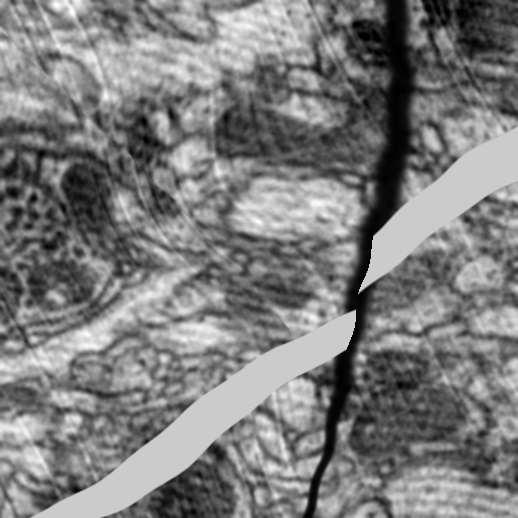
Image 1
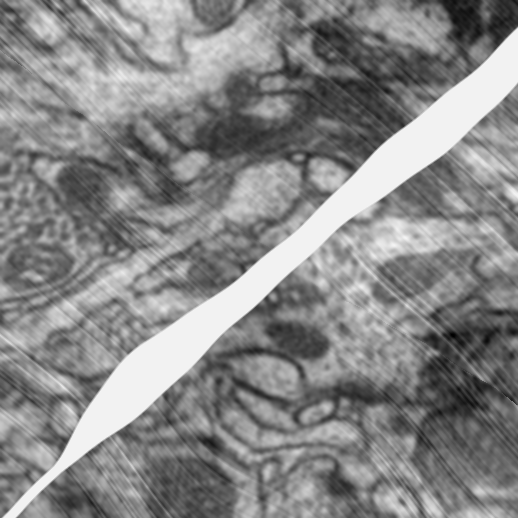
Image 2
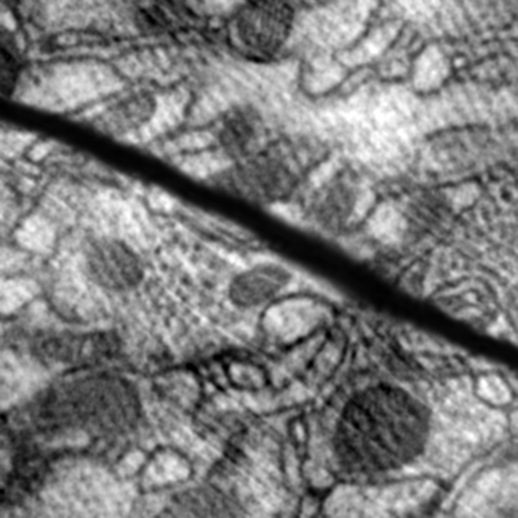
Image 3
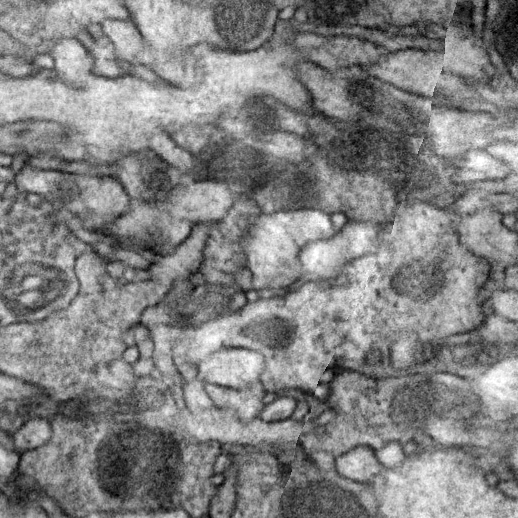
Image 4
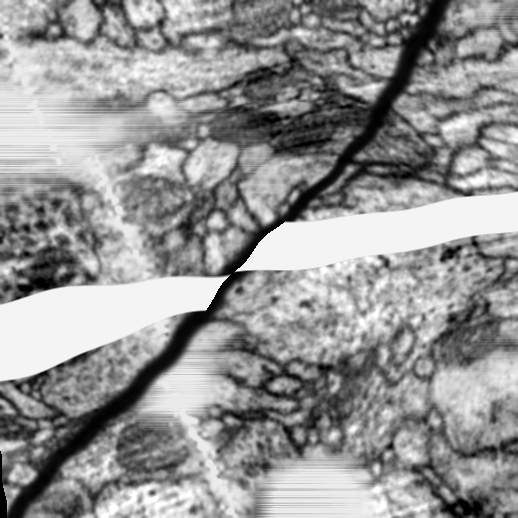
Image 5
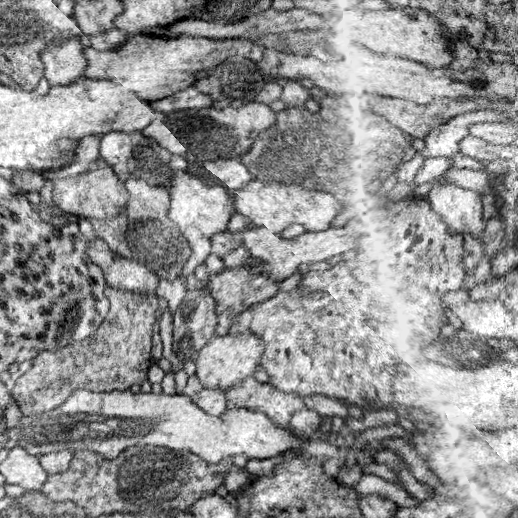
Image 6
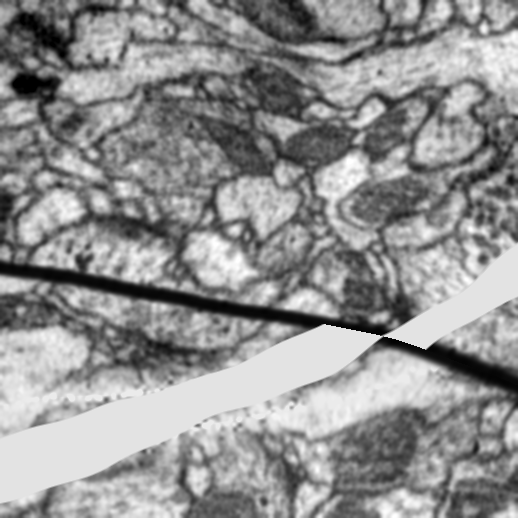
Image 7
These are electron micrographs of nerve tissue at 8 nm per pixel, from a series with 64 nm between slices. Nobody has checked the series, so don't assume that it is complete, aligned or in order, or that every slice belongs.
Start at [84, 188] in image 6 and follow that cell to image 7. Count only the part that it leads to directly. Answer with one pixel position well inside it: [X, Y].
[446, 134]

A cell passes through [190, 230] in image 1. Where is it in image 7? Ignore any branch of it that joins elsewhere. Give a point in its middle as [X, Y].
[398, 187]

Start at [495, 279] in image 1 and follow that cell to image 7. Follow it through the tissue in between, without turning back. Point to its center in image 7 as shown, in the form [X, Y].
[54, 207]

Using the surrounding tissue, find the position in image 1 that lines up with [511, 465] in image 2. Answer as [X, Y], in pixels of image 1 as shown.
[446, 419]

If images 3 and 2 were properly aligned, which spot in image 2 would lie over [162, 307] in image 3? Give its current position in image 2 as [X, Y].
[388, 343]

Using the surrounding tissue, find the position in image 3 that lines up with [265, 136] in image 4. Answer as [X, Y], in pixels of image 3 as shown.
[235, 150]

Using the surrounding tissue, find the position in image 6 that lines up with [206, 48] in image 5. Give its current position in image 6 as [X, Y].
[178, 45]

